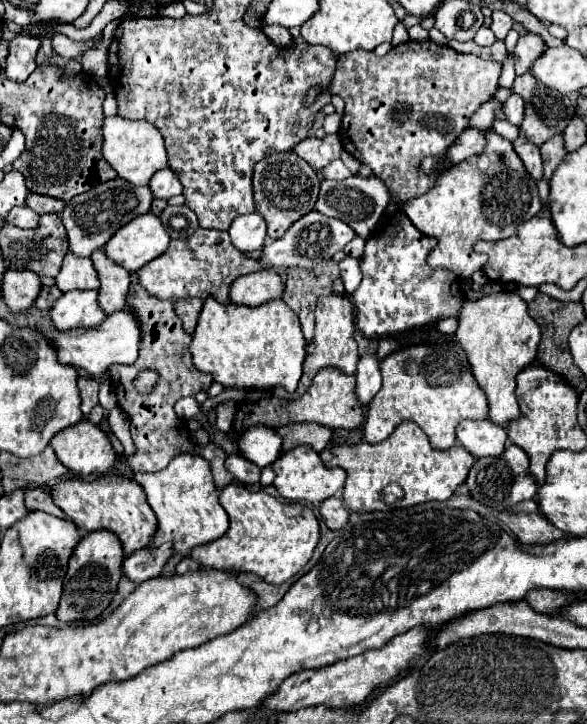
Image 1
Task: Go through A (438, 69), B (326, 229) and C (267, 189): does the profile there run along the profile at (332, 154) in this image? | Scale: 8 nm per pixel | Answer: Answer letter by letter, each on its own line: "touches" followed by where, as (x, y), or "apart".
A: touches (341, 141)
B: apart
C: touches (305, 161)

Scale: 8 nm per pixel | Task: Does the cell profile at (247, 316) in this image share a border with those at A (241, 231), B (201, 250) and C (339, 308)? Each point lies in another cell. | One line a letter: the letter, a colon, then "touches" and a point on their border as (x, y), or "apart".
A: apart
B: touches (217, 299)
C: touches (302, 368)

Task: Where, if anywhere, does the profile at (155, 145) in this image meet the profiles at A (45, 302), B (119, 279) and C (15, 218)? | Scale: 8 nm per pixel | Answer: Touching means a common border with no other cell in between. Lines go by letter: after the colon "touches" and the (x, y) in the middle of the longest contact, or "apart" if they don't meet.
A: apart
B: apart
C: apart

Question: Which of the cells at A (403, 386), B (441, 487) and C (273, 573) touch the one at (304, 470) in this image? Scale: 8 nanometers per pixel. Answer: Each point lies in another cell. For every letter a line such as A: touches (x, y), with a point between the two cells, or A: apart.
A: apart
B: touches (335, 466)
C: touches (294, 502)

